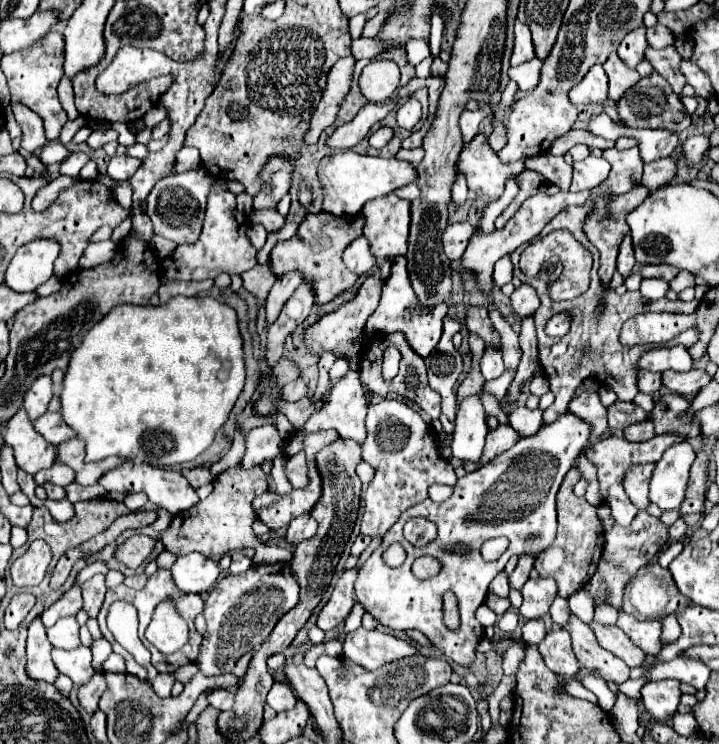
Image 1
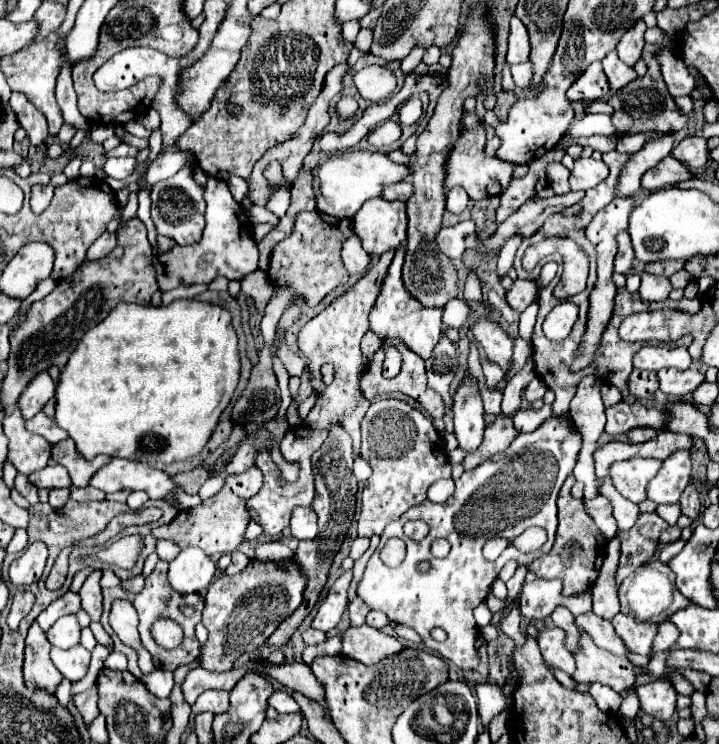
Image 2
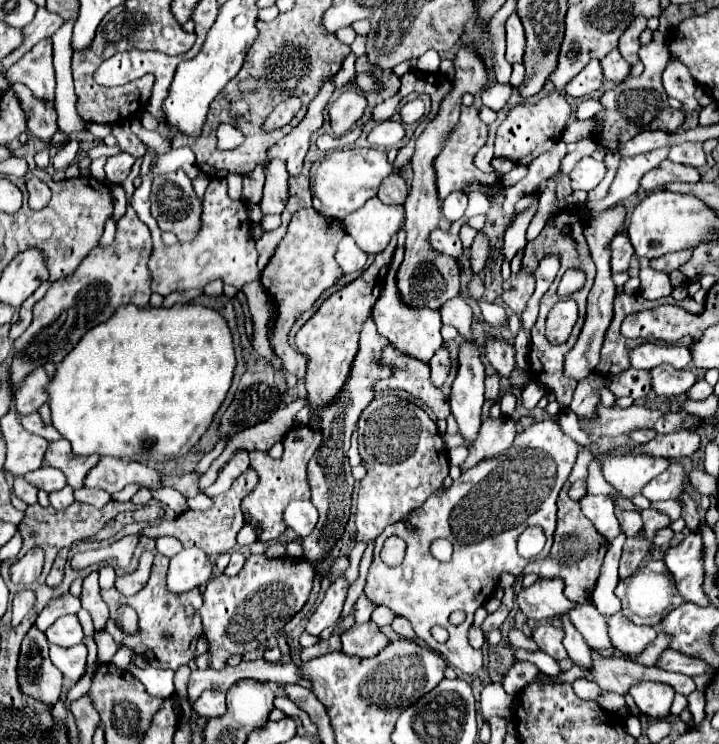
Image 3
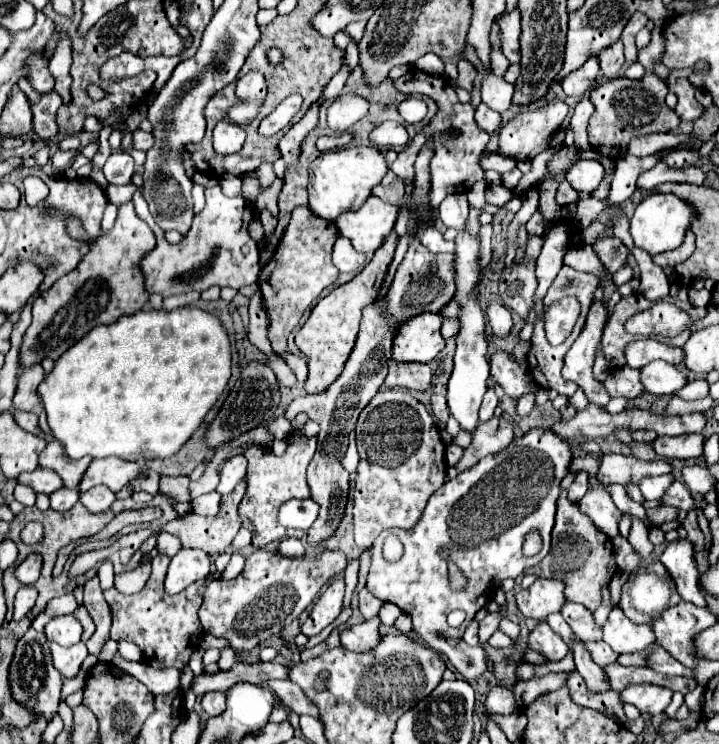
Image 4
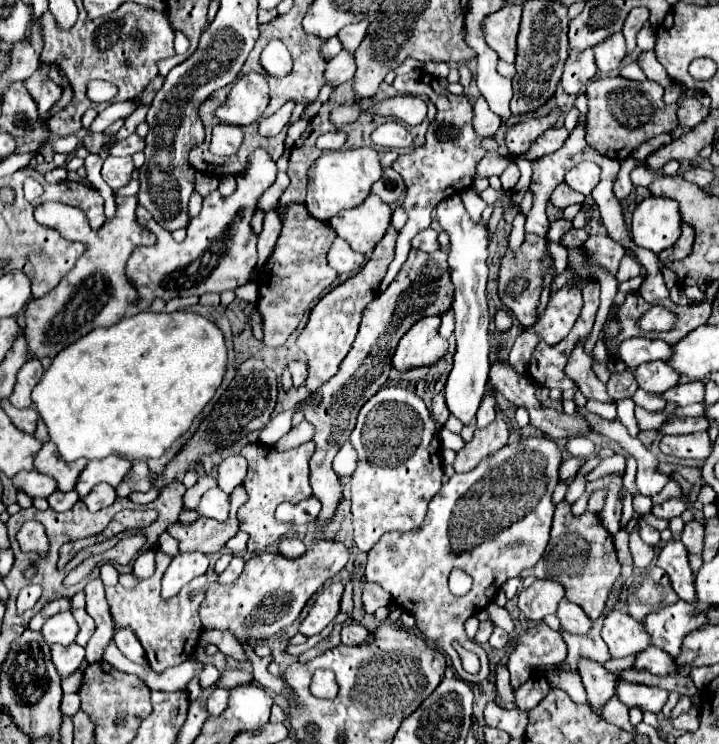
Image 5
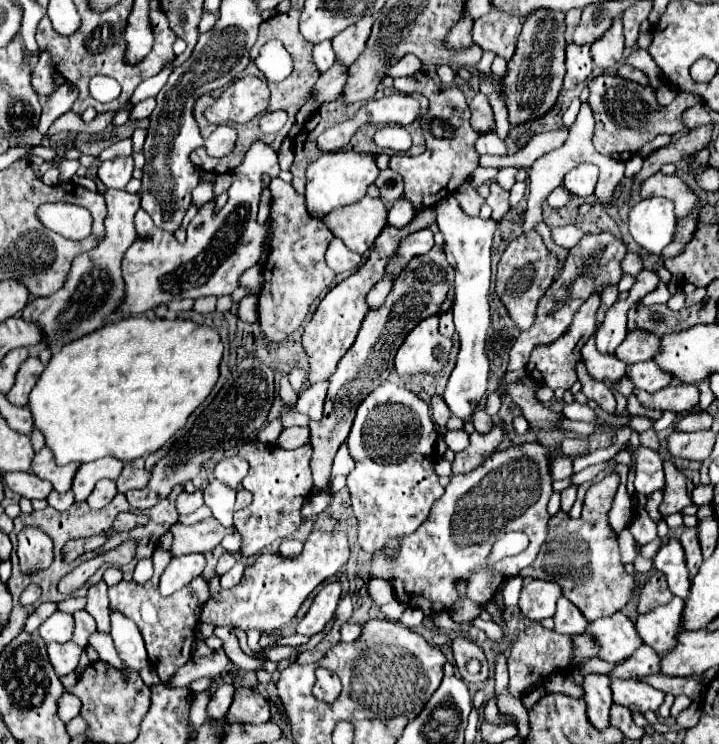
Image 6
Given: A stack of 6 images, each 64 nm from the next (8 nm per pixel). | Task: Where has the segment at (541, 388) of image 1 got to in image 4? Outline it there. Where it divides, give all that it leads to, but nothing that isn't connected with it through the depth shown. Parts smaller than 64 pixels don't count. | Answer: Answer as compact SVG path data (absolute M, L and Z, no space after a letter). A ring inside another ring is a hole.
M528 394L528 396L520 398L520 400L518 400L518 406L516 406L516 412L518 412L518 416L526 418L526 416L532 412L534 404L536 404L536 400L534 400L534 394Z

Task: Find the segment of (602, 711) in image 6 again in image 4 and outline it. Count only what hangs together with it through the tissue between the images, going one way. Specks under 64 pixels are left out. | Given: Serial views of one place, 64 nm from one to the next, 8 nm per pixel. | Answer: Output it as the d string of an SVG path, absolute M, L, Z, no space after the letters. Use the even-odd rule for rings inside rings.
M578 642L574 644L574 660L576 660L576 670L580 672L580 676L584 678L586 686L590 692L594 694L602 694L602 692L608 692L610 690L610 684L608 684L608 676L604 676L604 668L598 666L588 650Z

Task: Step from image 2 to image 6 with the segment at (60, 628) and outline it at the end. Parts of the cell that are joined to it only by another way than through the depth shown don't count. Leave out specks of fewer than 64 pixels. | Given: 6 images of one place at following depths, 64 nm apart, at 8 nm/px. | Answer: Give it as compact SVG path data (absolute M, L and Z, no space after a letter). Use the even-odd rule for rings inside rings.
M54 612L40 628L38 628L42 640L48 642L68 642L72 640L74 632L74 618L64 612Z

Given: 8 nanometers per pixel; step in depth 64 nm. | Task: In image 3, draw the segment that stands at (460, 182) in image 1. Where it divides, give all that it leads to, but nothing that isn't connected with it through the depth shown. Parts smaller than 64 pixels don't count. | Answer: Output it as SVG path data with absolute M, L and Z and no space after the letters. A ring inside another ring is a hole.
M452 192L444 202L442 202L442 216L448 222L458 222L460 218L464 218L468 206L468 198L464 192Z

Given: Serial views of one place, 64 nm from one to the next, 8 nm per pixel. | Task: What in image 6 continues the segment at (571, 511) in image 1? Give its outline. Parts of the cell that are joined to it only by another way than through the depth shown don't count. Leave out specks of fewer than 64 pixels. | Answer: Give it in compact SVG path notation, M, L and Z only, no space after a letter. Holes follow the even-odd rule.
M612 472L600 482L592 484L586 492L582 516L578 520L572 520L564 512L558 512L554 518L550 518L548 540L544 548L540 548L534 564L526 568L526 574L520 572L520 576L556 582L562 588L562 594L586 616L588 622L622 610L634 600L638 588L636 576L624 570L618 552L618 538L608 524L608 512L612 508L612 496L616 494L618 482L618 474Z

